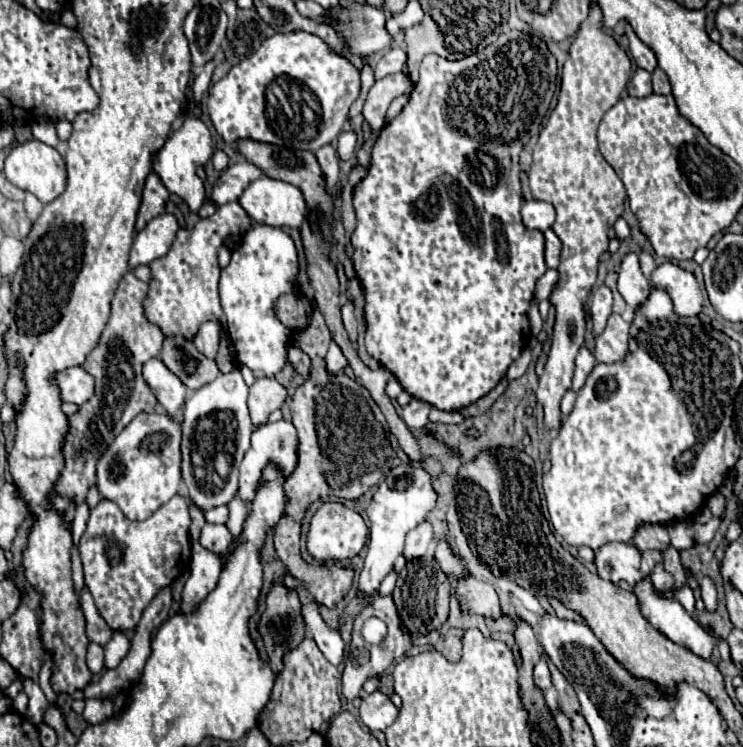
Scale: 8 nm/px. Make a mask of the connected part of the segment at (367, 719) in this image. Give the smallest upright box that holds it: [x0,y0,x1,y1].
[360,691,398,731]

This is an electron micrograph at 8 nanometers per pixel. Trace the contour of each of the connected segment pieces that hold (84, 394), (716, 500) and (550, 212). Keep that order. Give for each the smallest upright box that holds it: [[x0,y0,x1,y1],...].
[[50,367,94,405],[708,493,726,519],[522,199,556,231]]

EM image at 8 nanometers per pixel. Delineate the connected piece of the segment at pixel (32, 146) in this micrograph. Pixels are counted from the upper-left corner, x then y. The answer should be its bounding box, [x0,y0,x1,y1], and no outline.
[4,139,66,203]

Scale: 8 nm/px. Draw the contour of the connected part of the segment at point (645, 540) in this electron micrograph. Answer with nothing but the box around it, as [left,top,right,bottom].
[632,525,670,553]

